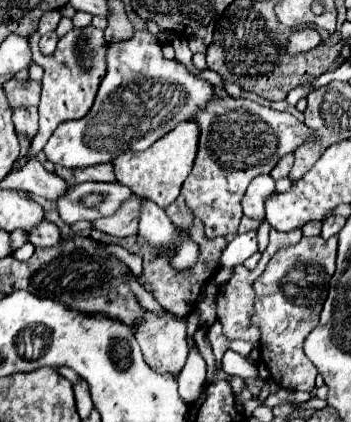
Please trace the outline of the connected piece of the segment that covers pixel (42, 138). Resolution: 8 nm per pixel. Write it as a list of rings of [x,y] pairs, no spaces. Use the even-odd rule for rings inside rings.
[[[87,26],[87,28],[73,28],[71,32],[67,32],[59,44],[57,50],[49,56],[43,56],[40,52],[38,43],[40,34],[30,36],[29,45],[33,48],[33,62],[37,62],[39,66],[43,66],[45,74],[41,80],[41,102],[39,102],[39,132],[33,138],[35,144],[31,142],[31,154],[41,152],[45,142],[49,140],[49,136],[53,134],[53,130],[67,120],[77,120],[83,118],[89,108],[93,106],[95,94],[97,94],[97,86],[101,82],[101,78],[105,76],[105,50],[107,50],[107,42],[103,38],[103,32]]]

